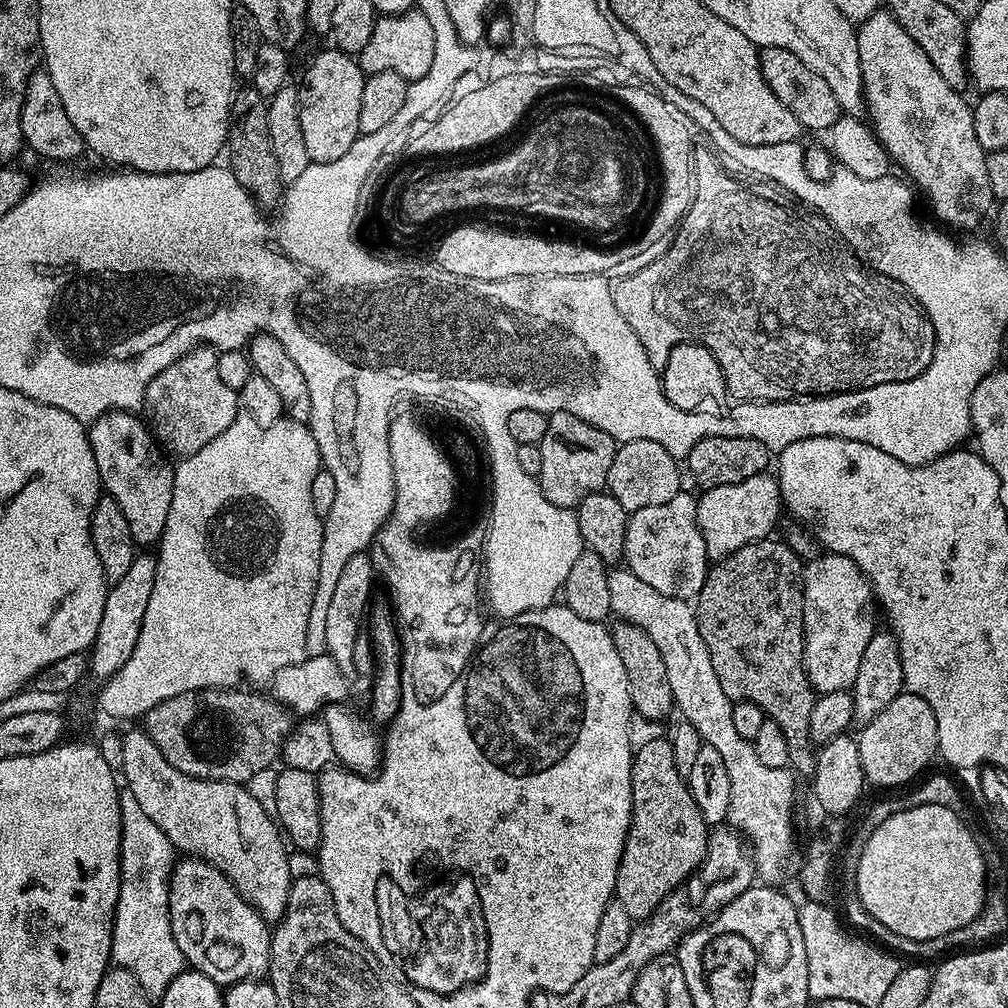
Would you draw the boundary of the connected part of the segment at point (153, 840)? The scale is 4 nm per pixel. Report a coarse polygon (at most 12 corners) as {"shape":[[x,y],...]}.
{"shape":[[120,792],[111,963],[153,998],[186,961],[170,930],[174,849]]}

